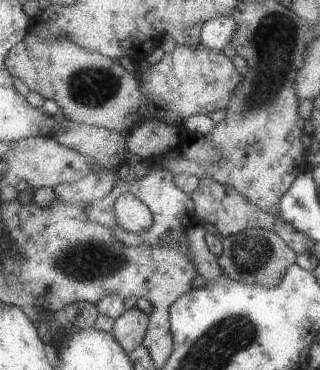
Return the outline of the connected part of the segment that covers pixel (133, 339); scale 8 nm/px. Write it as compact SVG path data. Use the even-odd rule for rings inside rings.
M135 305L128 308L127 312L124 312L120 318L115 320L112 334L128 354L143 345L150 318L150 315Z

